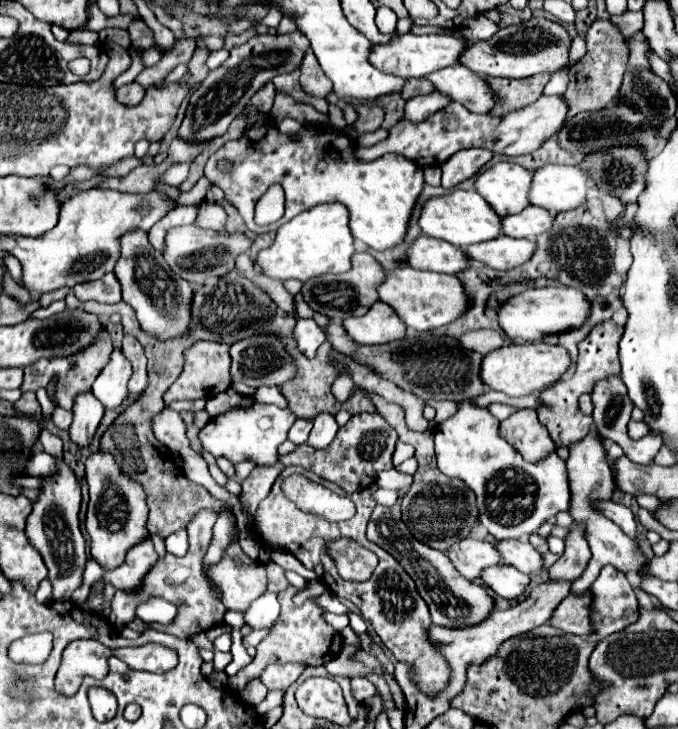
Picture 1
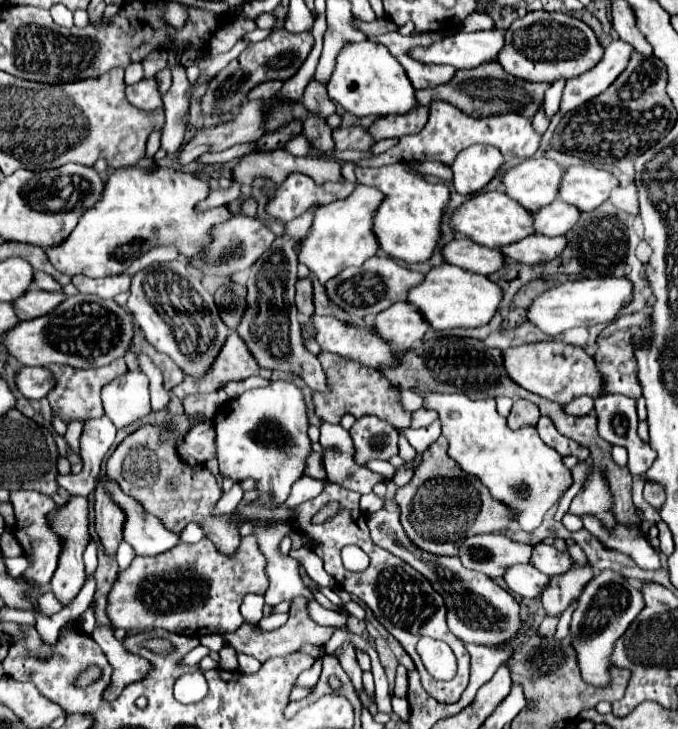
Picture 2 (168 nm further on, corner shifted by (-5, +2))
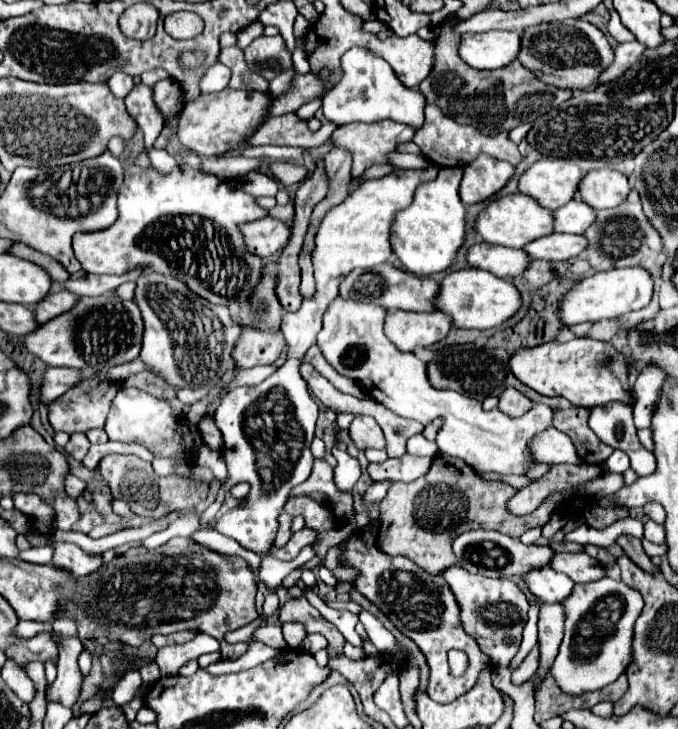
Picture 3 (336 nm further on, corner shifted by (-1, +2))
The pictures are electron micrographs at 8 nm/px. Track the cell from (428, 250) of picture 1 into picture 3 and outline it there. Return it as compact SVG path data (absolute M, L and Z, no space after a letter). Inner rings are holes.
M479 242L479 244L473 244L469 248L467 264L471 268L489 270L499 278L513 278L527 268L529 258L525 256L523 250L501 248L501 246L495 246L495 244ZM495 268L501 268L501 270L495 270Z

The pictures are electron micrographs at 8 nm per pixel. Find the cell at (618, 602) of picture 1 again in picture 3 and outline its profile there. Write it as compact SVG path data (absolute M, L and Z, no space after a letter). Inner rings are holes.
M601 578L589 584L575 584L565 606L565 636L553 664L553 676L563 692L579 696L601 690L615 682L631 660L633 624L643 610L643 596L621 580Z

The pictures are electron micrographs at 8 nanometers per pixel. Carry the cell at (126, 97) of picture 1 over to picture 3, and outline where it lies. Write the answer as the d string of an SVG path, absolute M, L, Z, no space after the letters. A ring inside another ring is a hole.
M143 82L133 86L133 90L125 98L125 106L129 116L137 122L139 130L145 134L145 148L151 148L163 128L163 118L153 100L153 90Z

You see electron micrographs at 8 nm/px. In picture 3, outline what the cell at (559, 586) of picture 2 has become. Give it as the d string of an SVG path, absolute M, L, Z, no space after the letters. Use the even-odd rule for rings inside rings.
M543 602L539 608L539 644L541 644L541 664L539 668L543 670L541 676L547 674L549 666L553 664L557 656L557 648L561 644L563 636L563 620L565 620L565 610L563 604L547 604Z

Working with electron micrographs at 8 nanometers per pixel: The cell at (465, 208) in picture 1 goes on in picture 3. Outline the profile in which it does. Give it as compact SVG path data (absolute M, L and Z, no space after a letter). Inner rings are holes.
M507 194L507 196L495 198L491 204L485 206L483 212L479 212L479 216L475 220L475 230L489 244L499 244L499 246L507 246L507 248L523 248L525 244L553 232L553 214L549 210L541 208L529 196Z

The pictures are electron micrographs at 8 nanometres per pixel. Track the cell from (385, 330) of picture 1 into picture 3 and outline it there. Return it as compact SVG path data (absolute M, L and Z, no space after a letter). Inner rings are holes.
M387 312L385 334L403 352L415 346L431 346L449 332L449 316L443 312Z

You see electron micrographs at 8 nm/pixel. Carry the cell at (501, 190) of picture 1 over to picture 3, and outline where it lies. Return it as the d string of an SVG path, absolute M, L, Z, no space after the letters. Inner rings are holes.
M541 158L519 178L519 192L531 196L539 206L555 210L577 192L583 172L569 160Z

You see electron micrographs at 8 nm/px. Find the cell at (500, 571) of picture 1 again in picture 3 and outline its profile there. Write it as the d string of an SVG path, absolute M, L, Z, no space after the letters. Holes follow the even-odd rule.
M547 566L525 572L523 580L529 592L541 602L563 602L575 586L573 580L569 580L569 576L559 574Z

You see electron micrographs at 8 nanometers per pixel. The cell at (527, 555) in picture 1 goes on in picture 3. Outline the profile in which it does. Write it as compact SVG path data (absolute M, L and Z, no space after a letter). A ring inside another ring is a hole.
M559 552L553 554L553 558L549 560L549 566L557 572L567 574L573 582L577 584L585 584L585 582L595 582L599 578L603 578L603 568L595 558L589 558L585 552Z

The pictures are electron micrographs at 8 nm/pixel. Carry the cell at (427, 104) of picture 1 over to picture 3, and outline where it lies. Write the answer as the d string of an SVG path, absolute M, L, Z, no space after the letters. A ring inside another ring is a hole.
M381 120L373 124L353 122L339 126L333 132L333 144L351 150L353 154L353 176L361 176L365 168L375 162L387 162L385 154L395 150L399 142L409 142L415 128L393 120Z

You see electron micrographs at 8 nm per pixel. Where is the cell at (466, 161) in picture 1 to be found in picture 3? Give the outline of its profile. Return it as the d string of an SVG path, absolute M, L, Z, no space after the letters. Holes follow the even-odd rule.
M479 154L473 162L469 162L463 170L463 180L459 186L459 196L463 204L473 204L489 198L497 190L505 186L505 182L513 176L515 168L487 154Z

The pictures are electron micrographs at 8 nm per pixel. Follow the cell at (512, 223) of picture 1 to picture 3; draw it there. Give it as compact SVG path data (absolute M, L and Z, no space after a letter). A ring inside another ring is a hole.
M569 200L553 212L553 230L567 234L583 234L595 220L595 210L581 200Z

